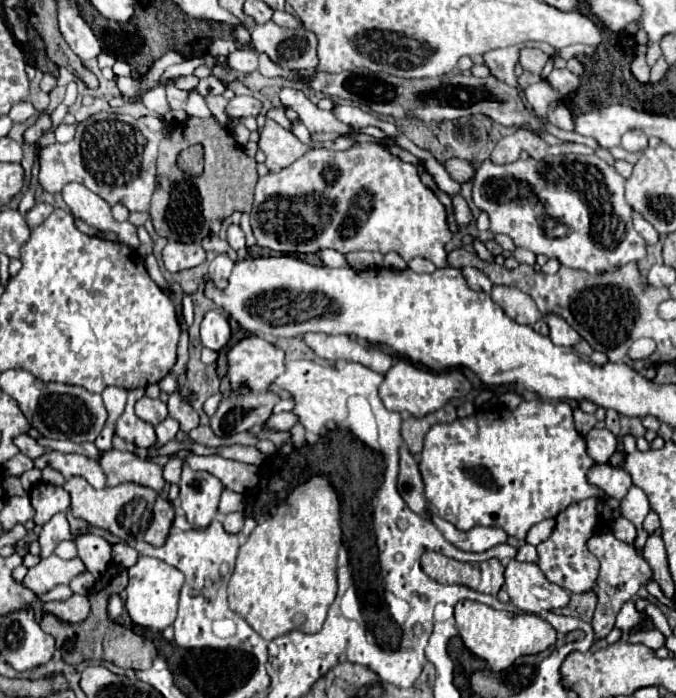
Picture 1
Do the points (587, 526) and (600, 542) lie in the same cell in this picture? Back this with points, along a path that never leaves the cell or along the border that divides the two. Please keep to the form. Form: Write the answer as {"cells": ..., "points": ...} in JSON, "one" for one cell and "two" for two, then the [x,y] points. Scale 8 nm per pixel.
{"cells":"two","points":[[595,591],[600,563],[597,557],[589,551],[587,543],[595,533],[602,531],[605,526]]}

